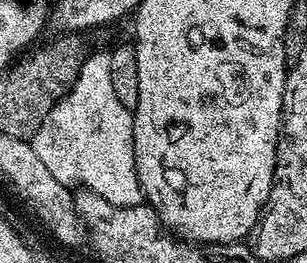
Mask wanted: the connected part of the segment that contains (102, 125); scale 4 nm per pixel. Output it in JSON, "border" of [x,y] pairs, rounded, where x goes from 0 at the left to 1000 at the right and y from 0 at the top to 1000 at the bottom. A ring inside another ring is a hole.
{"border":[[[349,194],[277,209],[254,297],[221,357],[169,407],[163,433],[150,433],[98,544],[124,601],[137,601],[150,646],[163,646],[189,692],[225,707],[261,700],[248,707],[319,738],[319,753],[339,753],[371,783],[430,791],[459,772],[463,734],[436,601],[430,426],[397,403],[371,357]]]}

